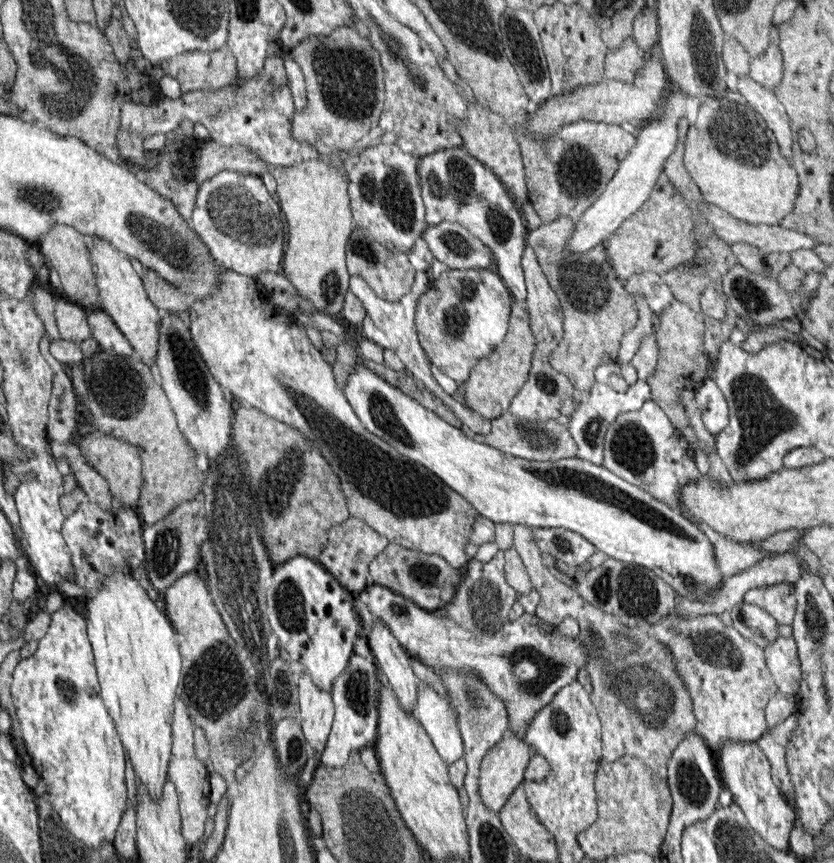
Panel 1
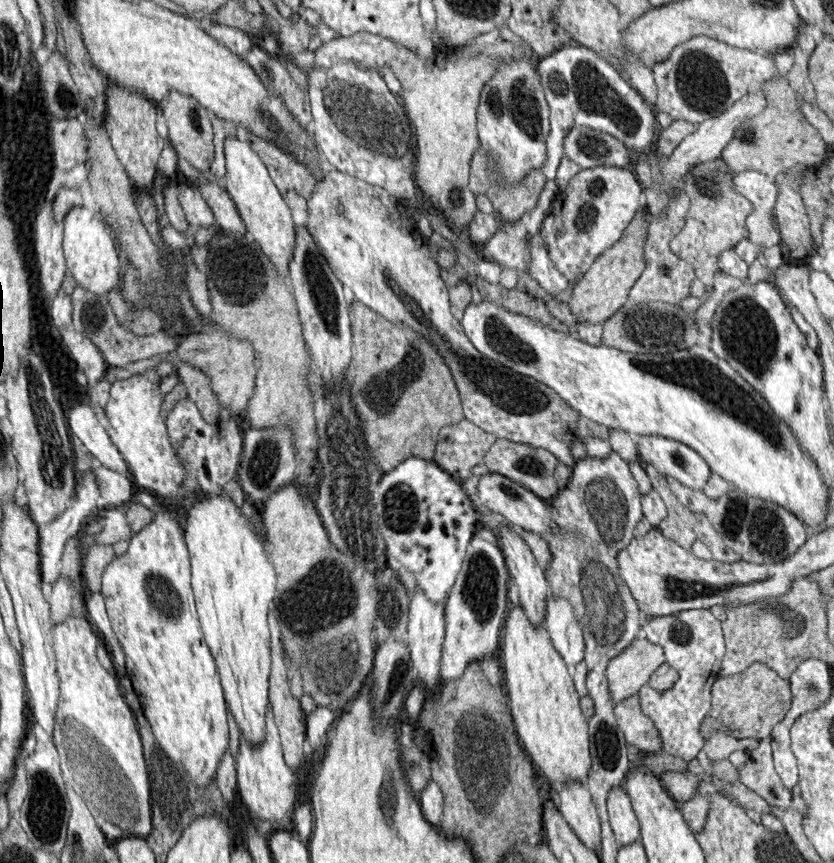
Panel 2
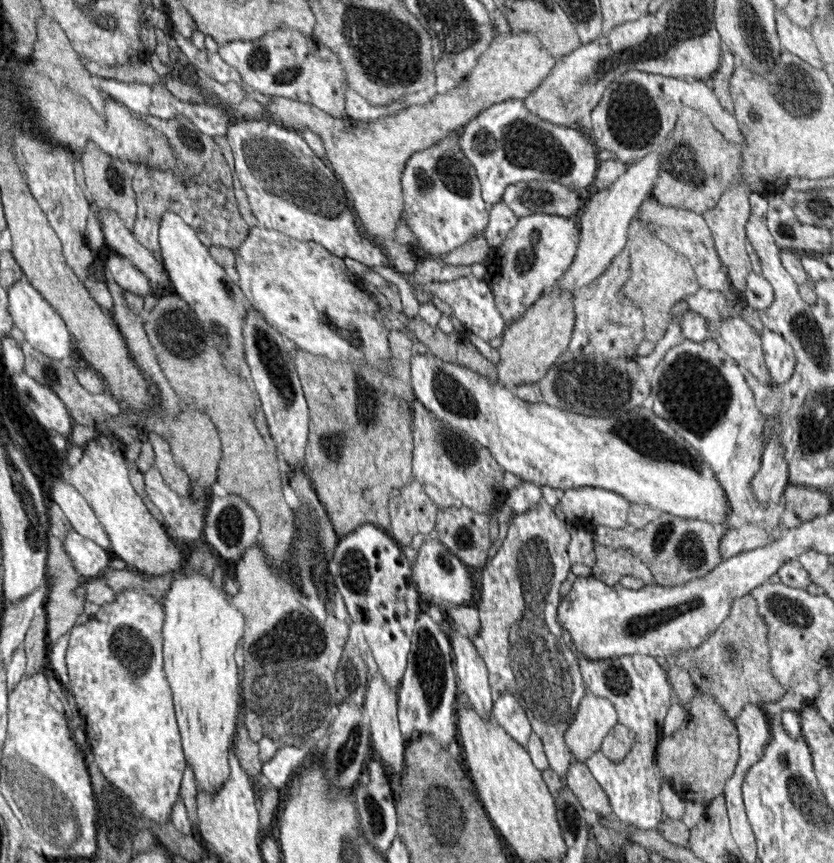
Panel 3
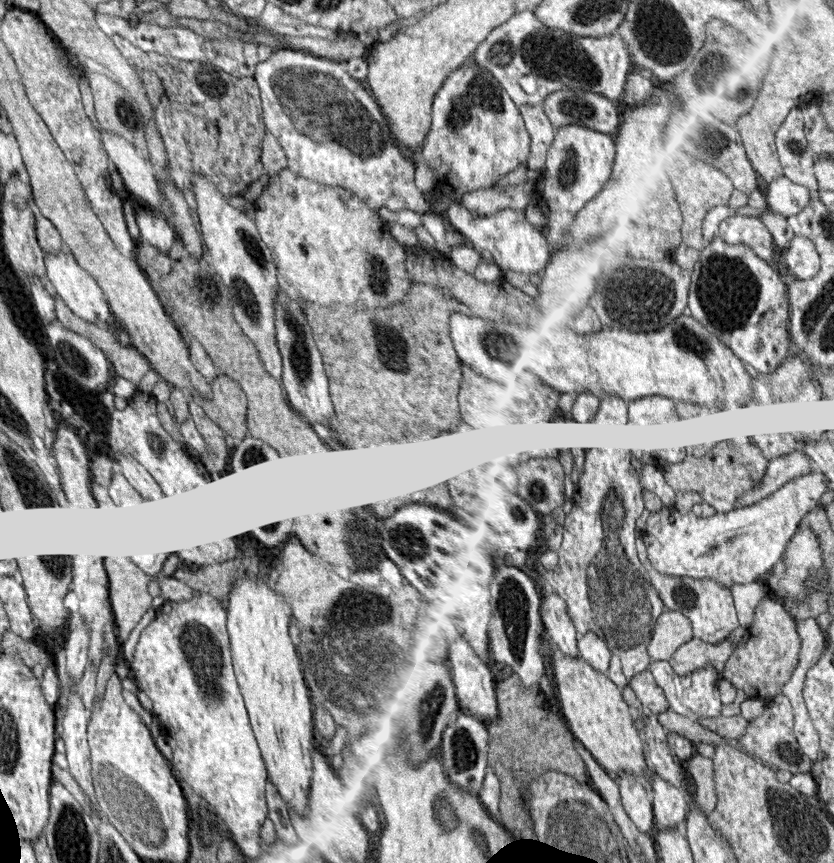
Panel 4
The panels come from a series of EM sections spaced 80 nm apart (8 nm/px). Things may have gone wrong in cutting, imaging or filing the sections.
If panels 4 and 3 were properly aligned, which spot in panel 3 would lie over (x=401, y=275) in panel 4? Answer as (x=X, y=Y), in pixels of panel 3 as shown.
(x=372, y=320)

